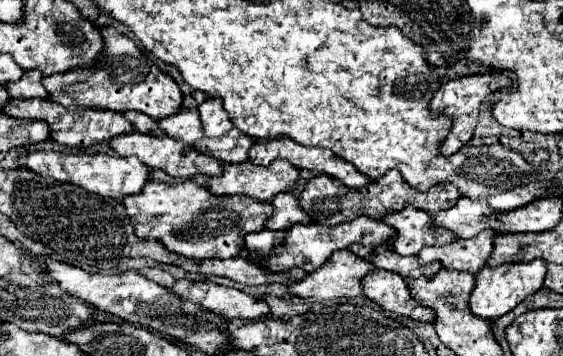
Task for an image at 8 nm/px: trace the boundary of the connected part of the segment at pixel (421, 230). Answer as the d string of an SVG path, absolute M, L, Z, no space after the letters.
M417 208L391 212L383 218L383 222L397 230L397 236L389 244L397 254L403 256L415 256L423 246L445 246L457 238L453 236L453 232L433 228L433 218Z

